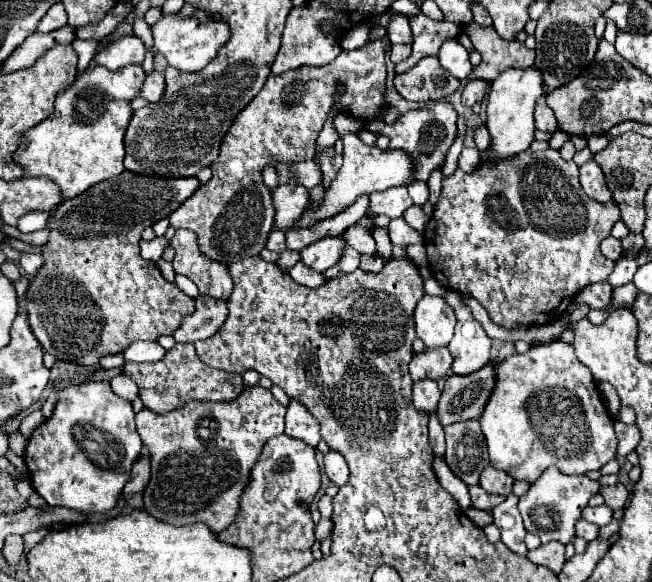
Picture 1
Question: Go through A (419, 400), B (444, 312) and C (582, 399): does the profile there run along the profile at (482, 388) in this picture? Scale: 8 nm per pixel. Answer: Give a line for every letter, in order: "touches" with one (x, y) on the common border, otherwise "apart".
A: touches (438, 400)
B: apart
C: touches (490, 390)

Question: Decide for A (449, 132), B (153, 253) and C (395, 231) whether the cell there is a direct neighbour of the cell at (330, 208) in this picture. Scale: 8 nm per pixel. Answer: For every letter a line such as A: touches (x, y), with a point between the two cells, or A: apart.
A: touches (409, 158)
B: apart
C: apart

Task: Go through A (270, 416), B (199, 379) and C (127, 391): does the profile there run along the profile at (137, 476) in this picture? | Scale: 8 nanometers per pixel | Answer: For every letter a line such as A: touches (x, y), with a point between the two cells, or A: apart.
A: touches (151, 474)
B: apart
C: apart

